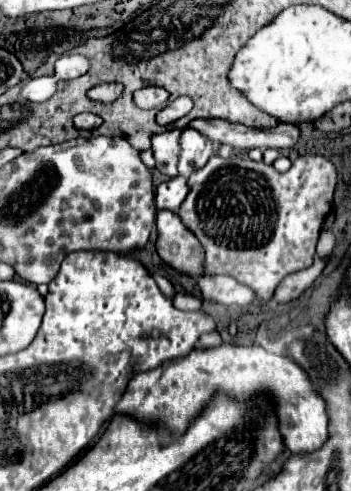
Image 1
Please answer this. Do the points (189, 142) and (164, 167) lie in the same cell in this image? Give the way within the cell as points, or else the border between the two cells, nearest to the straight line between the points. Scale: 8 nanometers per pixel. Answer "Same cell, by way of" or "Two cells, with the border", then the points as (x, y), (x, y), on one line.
Two cells, with the border (178, 176), (177, 163), (178, 154), (180, 151), (178, 140), (180, 134), (182, 133), (182, 130)

